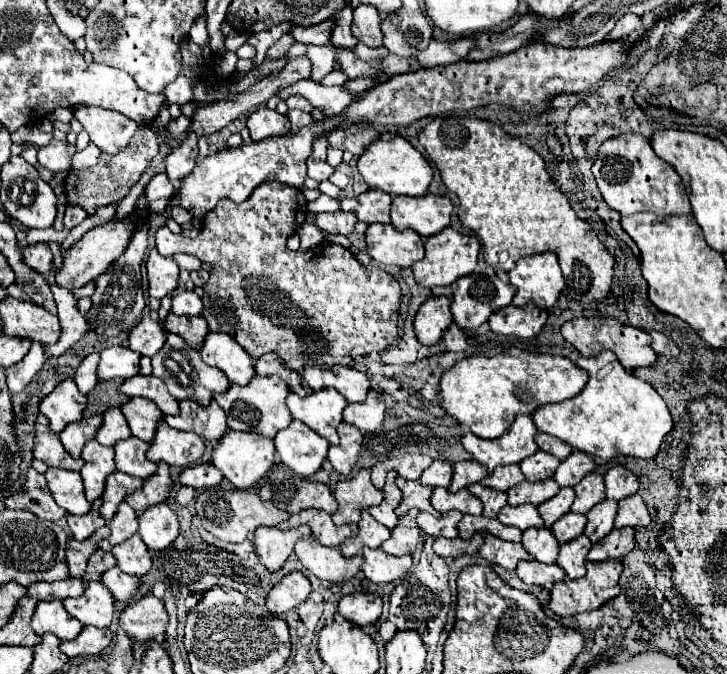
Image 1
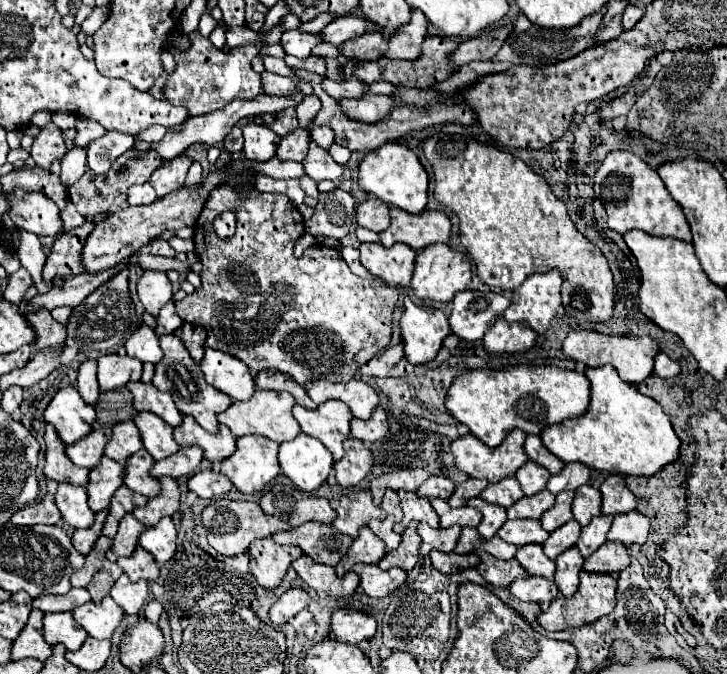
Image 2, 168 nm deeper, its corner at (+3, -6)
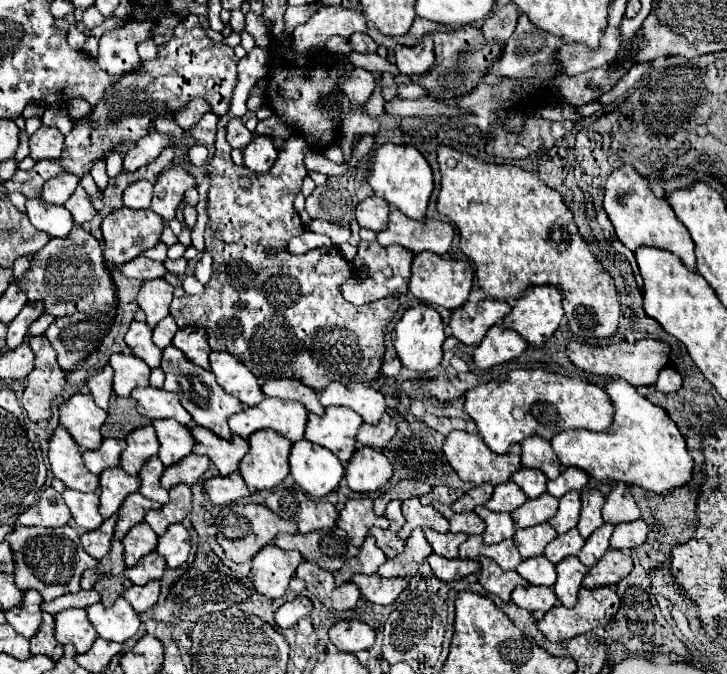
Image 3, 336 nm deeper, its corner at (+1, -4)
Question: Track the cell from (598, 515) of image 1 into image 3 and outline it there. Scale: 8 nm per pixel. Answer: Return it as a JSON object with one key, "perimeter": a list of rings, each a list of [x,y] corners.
{"perimeter":[[[603,524],[601,528],[597,528],[587,540],[585,546],[579,550],[579,560],[591,568],[607,550],[609,550],[609,536],[613,532],[613,524]]]}

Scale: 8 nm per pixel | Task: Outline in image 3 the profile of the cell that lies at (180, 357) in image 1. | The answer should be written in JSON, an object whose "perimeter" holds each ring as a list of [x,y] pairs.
{"perimeter":[[[169,344],[163,350],[161,370],[165,372],[163,388],[169,390],[169,392],[175,392],[179,396],[181,406],[193,416],[193,422],[199,424],[199,426],[209,428],[211,432],[215,432],[217,436],[221,436],[225,440],[231,440],[231,430],[227,426],[227,416],[231,416],[233,412],[241,412],[243,406],[237,398],[233,398],[233,396],[229,396],[221,390],[221,386],[215,382],[213,372],[209,372],[205,368],[199,368],[197,364],[187,360],[187,356],[181,350],[177,350],[173,344]]]}

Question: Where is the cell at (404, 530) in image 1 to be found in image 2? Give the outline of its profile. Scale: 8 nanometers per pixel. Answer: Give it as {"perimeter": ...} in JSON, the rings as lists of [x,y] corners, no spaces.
{"perimeter":[[[411,522],[405,528],[401,538],[403,540],[401,540],[399,548],[393,550],[393,552],[387,552],[385,558],[379,562],[381,570],[389,570],[389,568],[397,566],[397,568],[409,572],[417,564],[417,560],[419,560],[419,546],[421,546],[421,538],[417,534],[417,522]]]}

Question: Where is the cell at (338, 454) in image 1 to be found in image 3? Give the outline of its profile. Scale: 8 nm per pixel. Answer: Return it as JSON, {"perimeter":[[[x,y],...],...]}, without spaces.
{"perimeter":[[[357,446],[345,468],[345,480],[353,492],[375,492],[383,488],[391,474],[391,462],[383,452],[365,446]]]}

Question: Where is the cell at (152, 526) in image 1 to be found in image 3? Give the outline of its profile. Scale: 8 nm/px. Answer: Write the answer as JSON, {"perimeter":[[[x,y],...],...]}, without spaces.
{"perimeter":[[[171,524],[167,532],[157,540],[155,550],[167,560],[169,568],[179,568],[187,560],[191,550],[189,532],[185,530],[183,524]]]}

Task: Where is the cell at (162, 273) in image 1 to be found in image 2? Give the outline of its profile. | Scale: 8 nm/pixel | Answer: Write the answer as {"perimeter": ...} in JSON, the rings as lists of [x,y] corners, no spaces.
{"perimeter":[[[143,272],[143,276],[137,282],[137,294],[139,300],[145,308],[145,312],[149,312],[151,316],[159,316],[159,310],[171,300],[173,290],[171,290],[171,282],[167,278],[165,272]]]}

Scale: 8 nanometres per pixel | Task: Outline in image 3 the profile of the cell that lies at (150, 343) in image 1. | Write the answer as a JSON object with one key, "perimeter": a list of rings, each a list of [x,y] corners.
{"perimeter":[[[131,322],[131,328],[125,334],[125,342],[135,356],[149,364],[149,368],[157,368],[161,364],[163,350],[153,344],[151,328],[145,322]]]}

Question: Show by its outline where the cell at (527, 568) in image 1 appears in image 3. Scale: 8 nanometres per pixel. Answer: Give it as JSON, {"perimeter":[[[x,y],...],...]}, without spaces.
{"perimeter":[[[519,586],[519,588],[513,590],[511,600],[517,606],[525,608],[525,610],[547,612],[547,610],[551,610],[555,606],[557,596],[555,596],[555,592],[549,586],[527,586],[527,588]]]}

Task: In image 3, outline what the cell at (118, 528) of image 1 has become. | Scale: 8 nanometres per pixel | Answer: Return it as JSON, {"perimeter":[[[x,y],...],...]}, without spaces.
{"perimeter":[[[139,522],[123,538],[123,546],[125,546],[125,554],[123,554],[125,566],[137,564],[137,560],[141,556],[145,556],[147,552],[155,550],[155,546],[157,546],[157,534],[149,528],[149,524]]]}

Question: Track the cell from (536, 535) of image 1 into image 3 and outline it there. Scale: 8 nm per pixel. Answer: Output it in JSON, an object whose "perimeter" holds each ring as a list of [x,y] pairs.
{"perimeter":[[[537,556],[537,558],[523,560],[517,566],[517,572],[529,584],[537,584],[537,586],[553,586],[555,584],[555,578],[557,578],[555,564],[551,560],[547,560],[545,556]]]}

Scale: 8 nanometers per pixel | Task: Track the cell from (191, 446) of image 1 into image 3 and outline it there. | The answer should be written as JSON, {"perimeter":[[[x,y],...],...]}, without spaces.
{"perimeter":[[[189,454],[183,460],[179,460],[173,466],[167,466],[165,472],[161,474],[161,486],[165,490],[169,490],[175,484],[195,484],[203,472],[209,466],[209,458],[207,456],[199,456],[199,454]]]}

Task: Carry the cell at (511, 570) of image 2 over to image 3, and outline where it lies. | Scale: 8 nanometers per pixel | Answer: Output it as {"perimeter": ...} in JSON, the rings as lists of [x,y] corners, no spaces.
{"perimeter":[[[479,558],[481,562],[481,572],[479,572],[479,582],[481,586],[499,596],[501,600],[511,600],[511,592],[515,586],[527,586],[529,582],[521,576],[517,576],[515,570],[503,570],[495,560],[491,558]]]}

